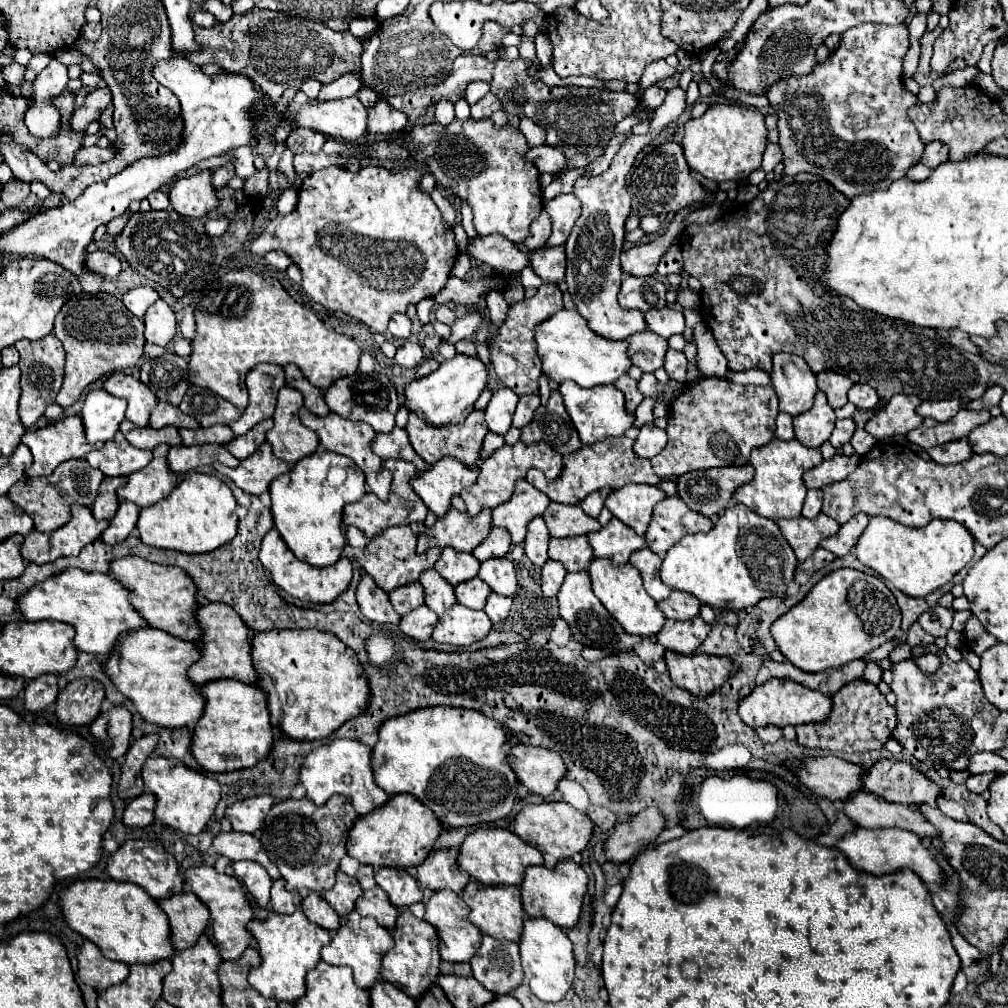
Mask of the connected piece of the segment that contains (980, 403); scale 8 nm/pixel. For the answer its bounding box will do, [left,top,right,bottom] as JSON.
[968,385,1005,410]

